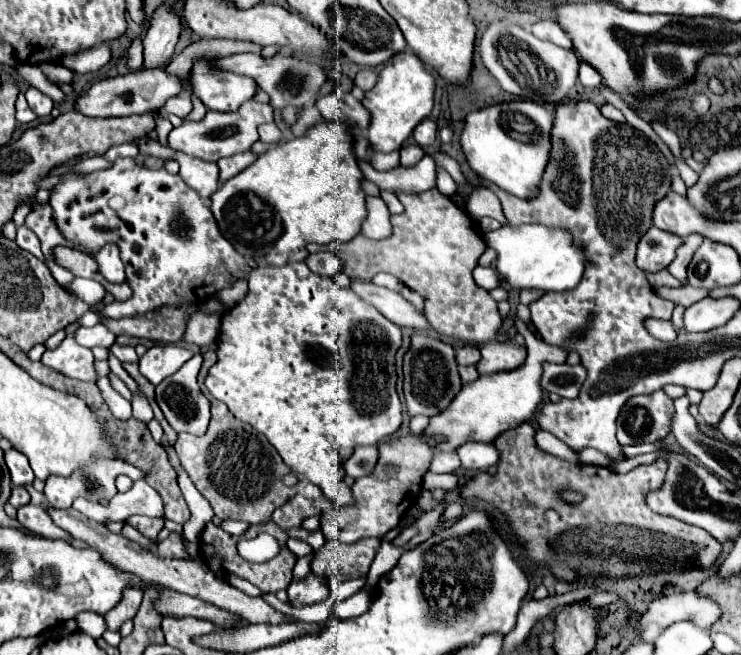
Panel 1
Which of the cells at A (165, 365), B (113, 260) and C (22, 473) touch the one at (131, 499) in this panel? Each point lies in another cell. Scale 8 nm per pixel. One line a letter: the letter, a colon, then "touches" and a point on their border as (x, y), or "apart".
A: apart
B: apart
C: apart

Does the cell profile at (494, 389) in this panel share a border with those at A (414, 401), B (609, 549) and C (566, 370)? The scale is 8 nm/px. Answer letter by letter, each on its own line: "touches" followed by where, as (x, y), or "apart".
A: touches (449, 404)
B: touches (509, 429)
C: touches (542, 371)

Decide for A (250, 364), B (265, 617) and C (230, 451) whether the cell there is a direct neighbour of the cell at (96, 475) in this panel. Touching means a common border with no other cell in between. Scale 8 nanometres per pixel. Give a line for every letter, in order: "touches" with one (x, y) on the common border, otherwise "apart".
A: apart
B: touches (56, 507)
C: apart

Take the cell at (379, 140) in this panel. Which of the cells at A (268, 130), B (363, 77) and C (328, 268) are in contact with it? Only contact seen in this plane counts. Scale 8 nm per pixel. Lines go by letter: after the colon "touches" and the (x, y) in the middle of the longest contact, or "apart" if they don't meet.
A: apart
B: touches (375, 83)
C: apart

